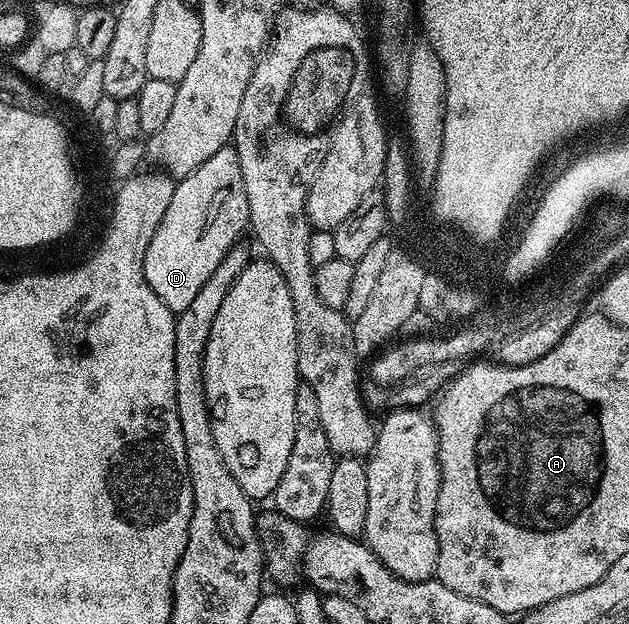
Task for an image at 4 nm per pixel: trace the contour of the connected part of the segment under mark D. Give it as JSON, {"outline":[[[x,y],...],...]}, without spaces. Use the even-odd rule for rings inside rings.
{"outline":[[[225,147],[214,151],[202,167],[198,167],[190,175],[176,181],[176,190],[170,198],[170,207],[166,207],[166,215],[162,215],[162,223],[158,223],[158,231],[154,231],[154,239],[150,239],[150,247],[146,247],[144,274],[146,283],[150,283],[150,291],[166,303],[173,315],[186,311],[190,302],[202,291],[206,279],[214,275],[218,263],[226,259],[226,255],[241,240],[240,236],[249,228],[248,204],[246,203],[246,183],[242,183],[242,163],[238,163],[235,148]]]}

